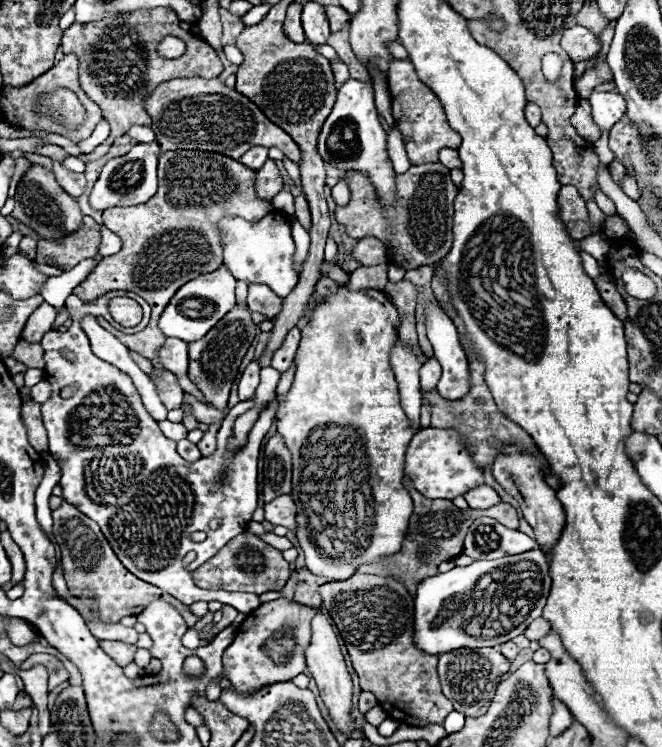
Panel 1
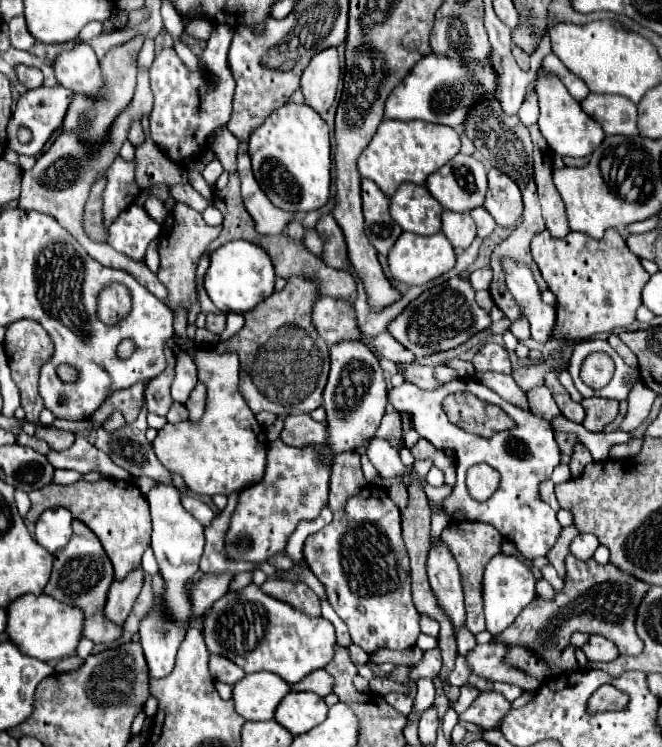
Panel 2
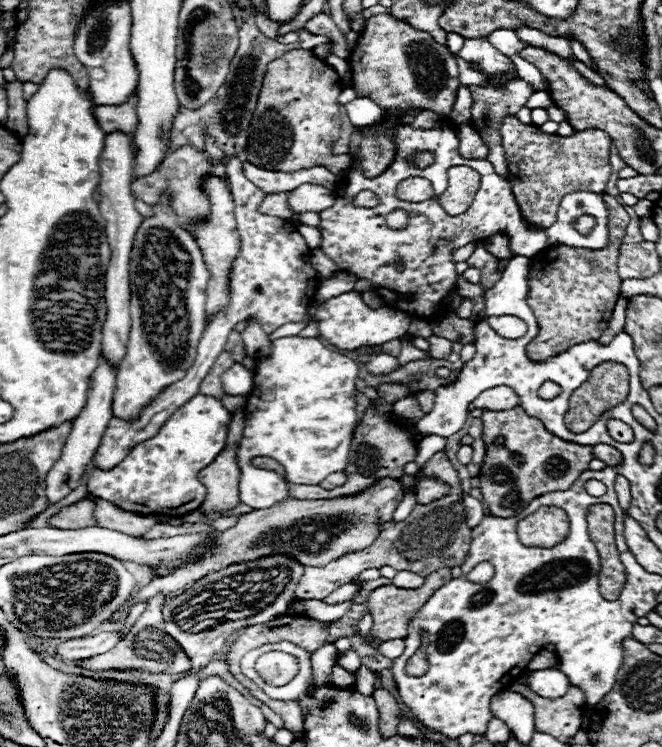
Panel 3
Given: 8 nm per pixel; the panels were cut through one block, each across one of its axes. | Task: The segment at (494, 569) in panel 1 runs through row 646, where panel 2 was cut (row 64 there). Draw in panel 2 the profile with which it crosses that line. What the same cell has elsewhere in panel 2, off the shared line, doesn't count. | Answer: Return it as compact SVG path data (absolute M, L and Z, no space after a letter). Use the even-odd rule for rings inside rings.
M430 54L430 56L422 58L414 66L414 70L390 92L390 96L386 98L386 106L384 106L384 118L390 118L390 120L416 120L416 118L420 118L420 120L434 122L434 124L462 128L462 122L466 120L470 106L474 106L482 96L494 94L494 90L496 90L496 76L490 66L480 66L478 62L470 62L470 60ZM444 108L452 108L450 114L444 114Z

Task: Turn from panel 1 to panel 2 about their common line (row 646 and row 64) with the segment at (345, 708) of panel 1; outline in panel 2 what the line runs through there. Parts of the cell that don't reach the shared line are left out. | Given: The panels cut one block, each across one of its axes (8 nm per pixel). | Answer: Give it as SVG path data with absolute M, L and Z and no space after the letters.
M336 48L322 50L308 62L302 74L302 92L306 104L314 108L318 114L326 114L334 102L338 82L340 82L338 50Z

